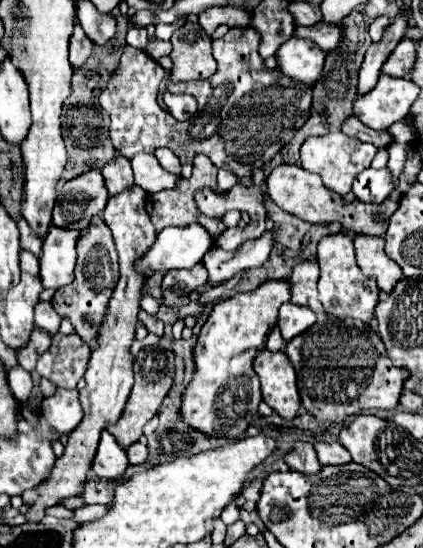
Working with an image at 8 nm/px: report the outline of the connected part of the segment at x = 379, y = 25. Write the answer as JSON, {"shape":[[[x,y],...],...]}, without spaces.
{"shape":[[[379,16],[375,18],[371,24],[369,24],[369,36],[373,42],[379,42],[381,36],[383,36],[383,30],[391,24],[391,18],[389,16]]]}

